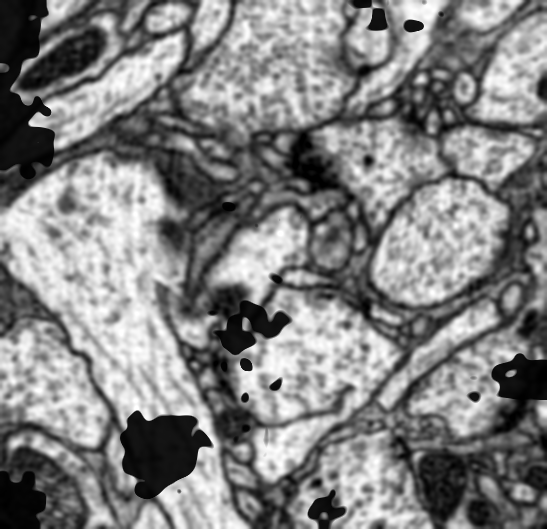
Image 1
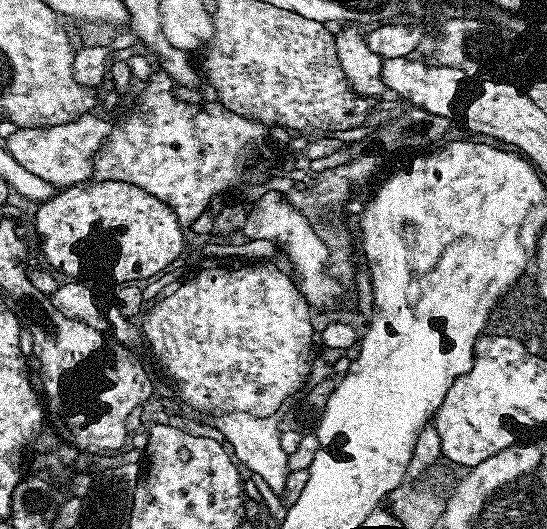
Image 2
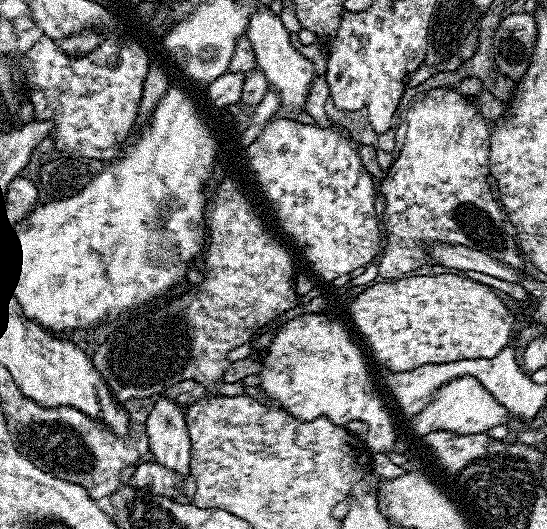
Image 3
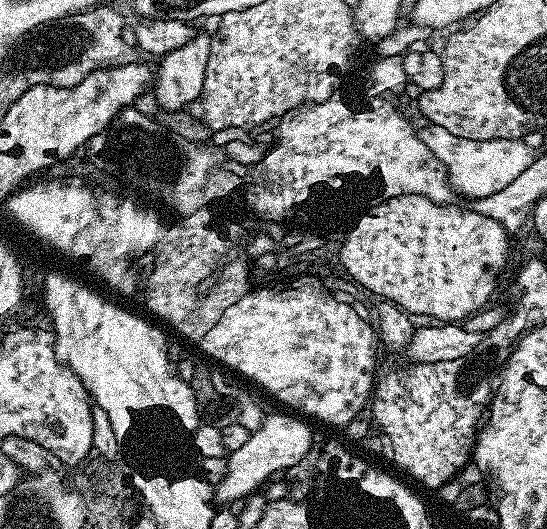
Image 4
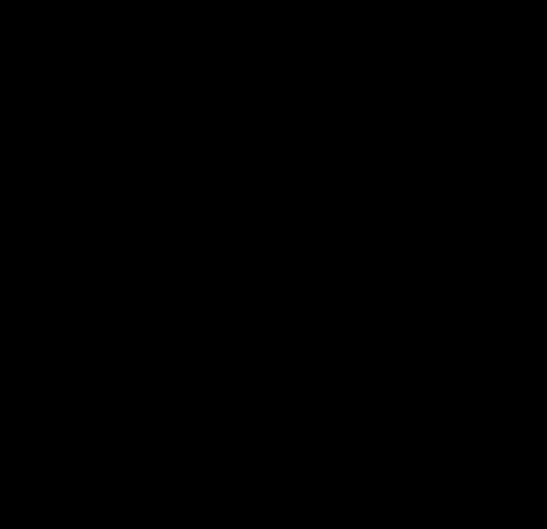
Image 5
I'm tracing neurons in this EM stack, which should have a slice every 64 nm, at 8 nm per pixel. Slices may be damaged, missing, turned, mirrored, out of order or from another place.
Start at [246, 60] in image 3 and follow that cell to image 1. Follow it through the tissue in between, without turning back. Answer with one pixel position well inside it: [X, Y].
[251, 507]

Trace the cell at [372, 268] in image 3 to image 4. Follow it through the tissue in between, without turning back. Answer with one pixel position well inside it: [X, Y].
[332, 283]

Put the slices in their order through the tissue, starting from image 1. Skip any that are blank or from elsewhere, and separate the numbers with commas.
1, 2, 4, 3

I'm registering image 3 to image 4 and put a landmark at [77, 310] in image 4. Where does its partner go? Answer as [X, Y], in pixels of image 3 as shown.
[123, 176]

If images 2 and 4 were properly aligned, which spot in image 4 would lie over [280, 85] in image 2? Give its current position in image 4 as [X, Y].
[272, 81]

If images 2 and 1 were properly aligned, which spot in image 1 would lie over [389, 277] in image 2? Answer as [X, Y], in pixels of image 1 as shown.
[137, 277]

